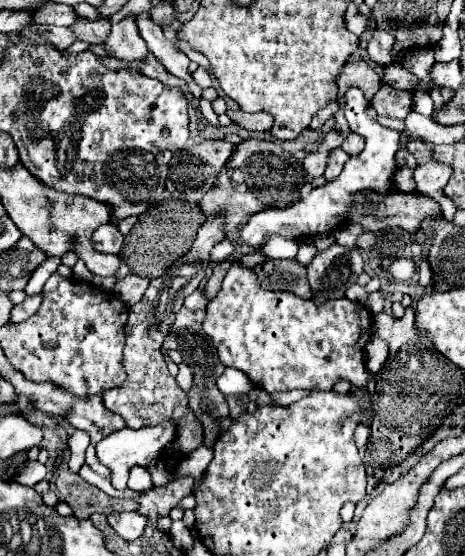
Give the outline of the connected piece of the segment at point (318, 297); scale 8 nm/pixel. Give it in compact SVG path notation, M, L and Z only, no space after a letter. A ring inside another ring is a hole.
M338 243L318 253L308 269L308 285L312 287L312 301L318 305L332 299L342 299L356 277L362 273L364 261L360 249L348 249Z

